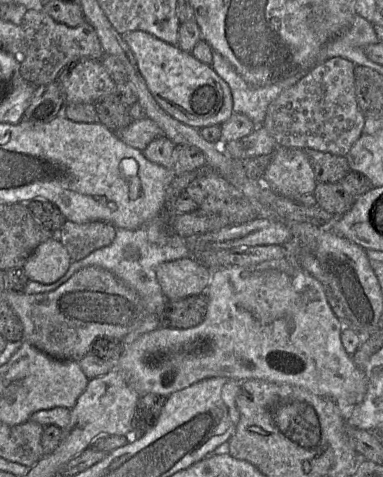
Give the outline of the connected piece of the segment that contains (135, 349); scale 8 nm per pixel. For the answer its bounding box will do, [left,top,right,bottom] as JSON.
[115,261,367,420]

